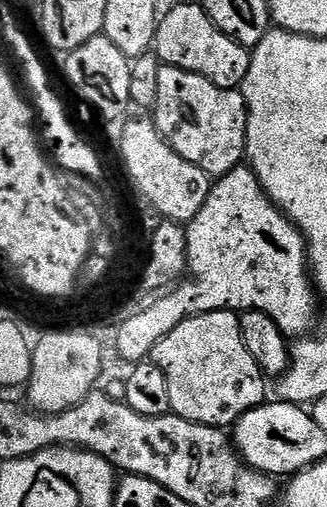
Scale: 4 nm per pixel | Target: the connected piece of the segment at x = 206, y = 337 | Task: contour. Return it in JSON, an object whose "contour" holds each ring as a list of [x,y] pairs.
{"contour":[[[214,310],[185,319],[152,348],[150,361],[165,372],[171,413],[197,424],[234,427],[245,412],[263,405],[268,397],[268,379],[245,348],[239,314],[233,310]]]}

